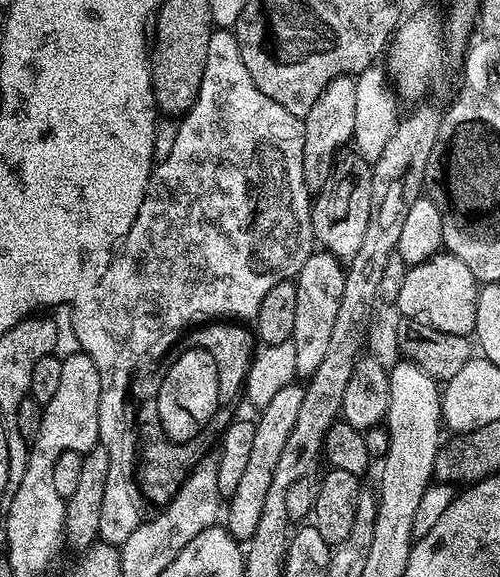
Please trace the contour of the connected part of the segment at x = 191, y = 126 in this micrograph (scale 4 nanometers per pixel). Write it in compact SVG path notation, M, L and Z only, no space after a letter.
M215 28L212 39L208 39L208 63L204 63L204 79L200 83L200 91L196 103L177 122L176 144L172 146L172 152L168 159L157 162L151 174L150 182L146 188L144 199L140 203L140 211L136 215L136 223L128 231L128 235L118 246L114 257L110 260L108 271L84 291L84 295L77 297L72 302L74 314L70 317L70 325L74 328L74 337L78 340L77 348L90 356L92 363L96 363L96 371L100 371L100 411L99 411L99 437L98 444L108 451L108 479L104 482L104 504L100 507L100 531L101 540L110 545L121 546L140 527L144 520L142 505L144 498L138 489L135 477L135 461L138 457L139 434L134 433L134 409L130 406L130 380L134 372L145 363L149 357L165 358L166 354L177 344L195 323L205 322L207 319L246 319L242 317L257 318L260 311L260 303L276 283L297 278L300 267L308 263L308 259L316 251L314 232L312 231L312 219L310 218L310 207L312 194L304 183L304 127L303 118L292 115L292 111L284 111L280 103L268 99L256 83L252 83L252 75L248 67L244 67L244 55L240 55L240 43L233 32L228 29Z

